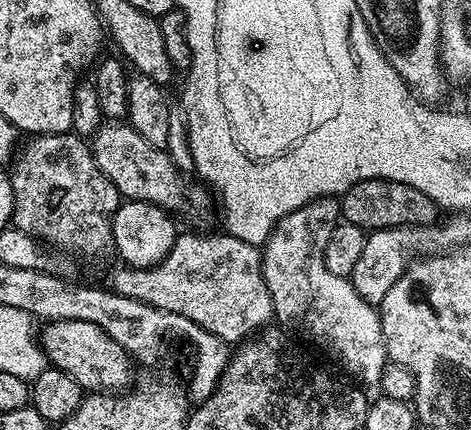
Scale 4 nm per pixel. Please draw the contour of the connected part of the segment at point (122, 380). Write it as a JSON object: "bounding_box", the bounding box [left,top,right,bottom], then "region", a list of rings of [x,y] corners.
{"bounding_box":[39,320,134,394],"region":[[[54,320],[40,329],[39,341],[46,361],[75,378],[86,393],[117,394],[130,387],[134,361],[129,351],[119,346],[119,342],[111,339],[99,326],[78,320]]]}

